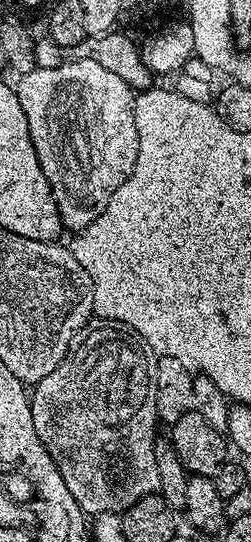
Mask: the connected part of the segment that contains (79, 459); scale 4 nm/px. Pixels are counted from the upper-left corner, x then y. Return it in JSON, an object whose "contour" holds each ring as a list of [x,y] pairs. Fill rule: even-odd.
{"contour":[[[107,326],[102,331],[90,331],[85,336],[83,344],[77,344],[77,347],[78,351],[74,351],[72,356],[66,356],[57,366],[57,370],[53,370],[53,374],[41,378],[41,382],[34,385],[33,391],[30,393],[33,426],[37,430],[37,438],[41,438],[45,450],[49,450],[49,454],[57,462],[57,470],[61,470],[61,478],[65,478],[65,486],[69,486],[69,494],[73,494],[73,498],[77,498],[77,506],[81,506],[81,510],[86,512],[88,517],[102,516],[105,512],[122,514],[127,511],[128,504],[137,502],[146,496],[156,495],[159,491],[159,476],[154,471],[157,466],[154,457],[154,444],[157,439],[157,432],[155,432],[157,415],[153,391],[153,364],[151,360],[147,361],[148,353],[140,347],[136,337],[130,331],[119,326]],[[139,460],[146,460],[147,468],[151,469],[148,471],[148,476],[142,476],[139,473]]]}

